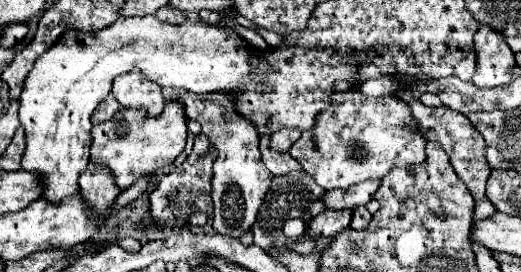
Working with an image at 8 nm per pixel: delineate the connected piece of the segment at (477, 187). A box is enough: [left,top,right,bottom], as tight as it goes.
[399,92,495,220]

